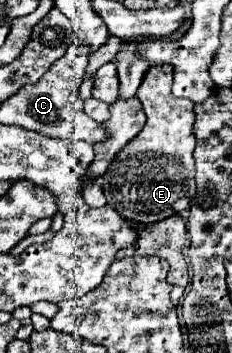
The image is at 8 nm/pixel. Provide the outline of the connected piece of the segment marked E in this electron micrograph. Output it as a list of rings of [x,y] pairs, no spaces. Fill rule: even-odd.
[[[170,64],[148,68],[136,96],[148,120],[138,132],[138,136],[134,136],[116,154],[106,174],[100,178],[100,186],[104,190],[108,206],[112,206],[122,218],[150,224],[164,220],[176,212],[182,212],[184,208],[188,208],[194,196],[194,104],[188,102],[188,98],[172,96]],[[148,152],[154,152],[158,156],[140,156]]]

